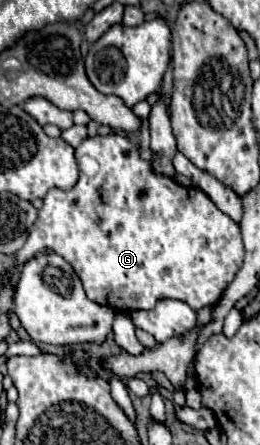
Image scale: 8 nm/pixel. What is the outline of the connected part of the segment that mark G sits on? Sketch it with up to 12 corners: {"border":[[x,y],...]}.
{"border":[[84,139],[16,253],[54,251],[114,311],[198,311],[242,267],[238,223]]}

